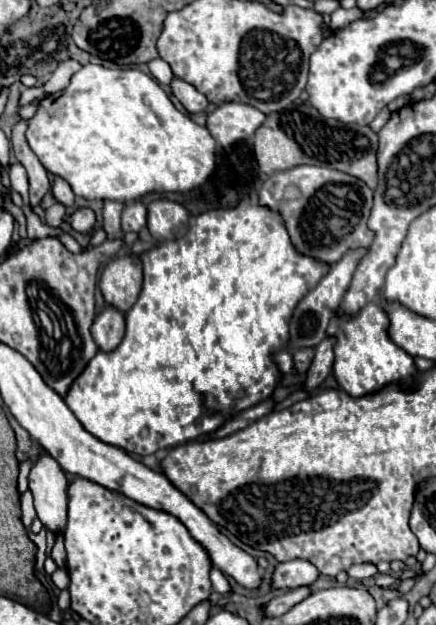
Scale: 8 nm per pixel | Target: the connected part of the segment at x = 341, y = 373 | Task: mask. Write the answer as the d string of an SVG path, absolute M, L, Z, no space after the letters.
M367 303L355 317L333 317L331 319L327 335L337 337L333 375L337 383L351 397L363 397L367 393L377 393L379 389L387 385L409 387L415 383L415 377L417 377L415 361L409 353L405 353L401 347L397 347L389 339L387 327L389 327L389 317L375 303Z

